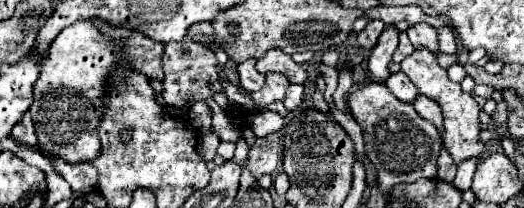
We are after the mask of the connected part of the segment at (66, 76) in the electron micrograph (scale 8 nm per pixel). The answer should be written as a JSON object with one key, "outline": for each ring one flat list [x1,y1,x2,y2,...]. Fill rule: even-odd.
{"outline":[[74,22,72,26,64,28,52,40,52,44,48,46,48,52,40,58,40,76,34,82,34,102,30,106,30,114,34,120,40,148,48,154,62,156,66,162,90,162,92,158,96,158,96,154,100,150,100,142,96,136,96,124,104,110,102,94,104,94,104,84,108,82,108,74,110,74,112,66,120,58,126,58,134,66,134,70,142,70,142,74,146,74,148,78,164,80,162,54,164,54,162,42,156,42,138,32,130,34,130,38,126,38,126,42,110,42,106,36,100,36,98,32,94,32,94,26,90,26,88,22]]}

